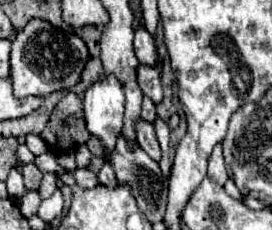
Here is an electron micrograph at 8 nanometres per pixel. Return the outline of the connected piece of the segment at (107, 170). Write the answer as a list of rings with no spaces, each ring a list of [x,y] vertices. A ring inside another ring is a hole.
[[[103,156],[103,168],[97,172],[97,178],[99,178],[99,184],[105,184],[105,186],[117,186],[117,178],[109,166],[109,156]]]

